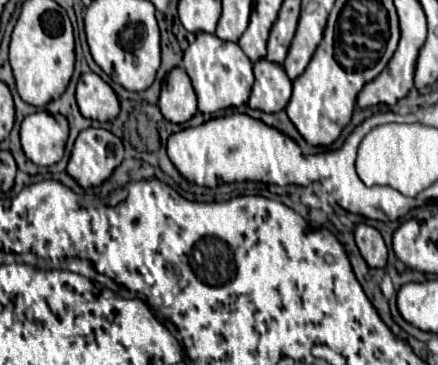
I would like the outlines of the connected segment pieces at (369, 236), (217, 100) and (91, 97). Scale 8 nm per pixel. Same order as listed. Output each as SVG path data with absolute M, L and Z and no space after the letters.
M363 223L357 225L355 227L355 241L357 241L357 247L369 267L385 267L387 247L385 247L381 233L375 227L369 227Z
M197 33L195 41L187 47L183 55L183 67L197 93L201 113L215 113L227 107L239 107L247 103L253 85L253 63L237 43L223 41L211 33Z
M83 73L77 83L77 105L83 117L97 121L111 121L119 113L119 99L115 91L95 73Z

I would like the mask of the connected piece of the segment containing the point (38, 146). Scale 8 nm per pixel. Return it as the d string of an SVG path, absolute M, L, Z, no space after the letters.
M43 109L27 115L21 123L21 145L35 165L53 165L63 157L67 141L67 121L63 115L51 115Z

